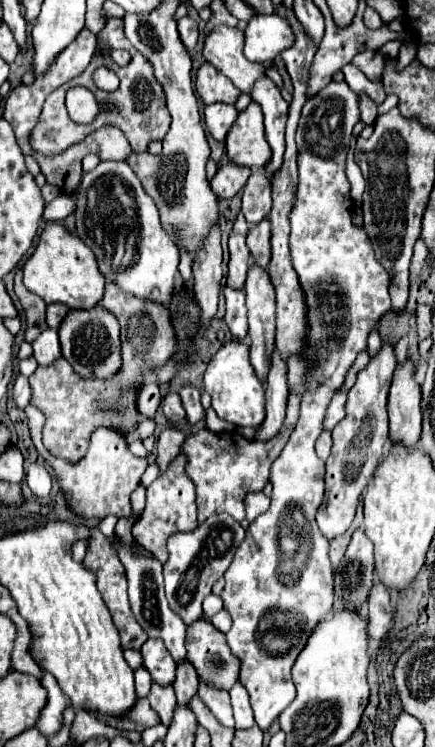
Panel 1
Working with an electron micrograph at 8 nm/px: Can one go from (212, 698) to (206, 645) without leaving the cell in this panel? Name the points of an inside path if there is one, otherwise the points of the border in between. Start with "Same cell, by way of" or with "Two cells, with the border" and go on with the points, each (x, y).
Two cells, with the border (199, 681), (203, 681), (204, 683), (211, 685), (212, 687), (214, 687), (214, 689), (229, 692)

